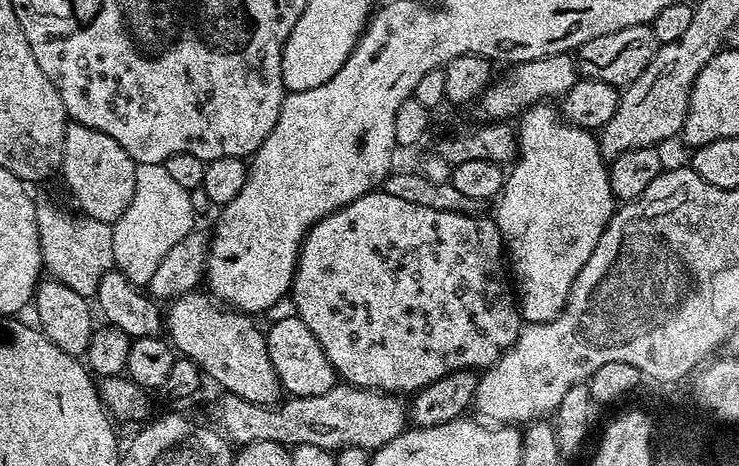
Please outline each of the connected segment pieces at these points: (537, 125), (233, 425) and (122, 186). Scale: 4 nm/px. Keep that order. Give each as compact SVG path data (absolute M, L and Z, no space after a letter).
M541 102L520 113L518 117L518 155L507 173L504 188L495 201L495 204L497 204L496 212L494 211L496 225L500 231L500 236L504 240L506 260L510 265L510 276L514 281L514 291L518 297L520 315L530 324L544 324L547 320L553 320L564 309L564 303L568 301L568 295L582 270L582 266L586 266L586 261L589 260L590 254L594 254L594 246L598 246L598 238L602 238L602 230L608 224L608 219L610 219L612 213L617 211L618 208L617 198L612 193L612 187L610 186L608 164L600 152L599 139L589 129L579 128L576 124L569 124L560 115L559 111L553 105L551 108L550 105L551 103Z
M338 382L330 390L326 390L326 394L293 396L275 406L255 404L246 398L238 398L232 392L224 392L217 398L210 420L220 435L236 446L243 446L250 442L278 442L285 446L309 444L310 446L322 446L329 450L339 450L350 446L362 446L375 450L386 446L386 442L398 438L398 434L405 431L410 420L410 412L405 401L403 404L400 400L403 399L394 392L381 392L378 388L355 388L353 384L343 382Z
M69 123L64 129L64 153L58 172L62 177L64 175L64 184L68 187L70 195L76 199L76 204L81 208L79 210L85 217L94 220L101 220L104 223L115 224L116 220L130 206L130 198L134 198L134 178L136 177L135 160L110 138L110 134L102 134L102 130L90 130L90 126Z

